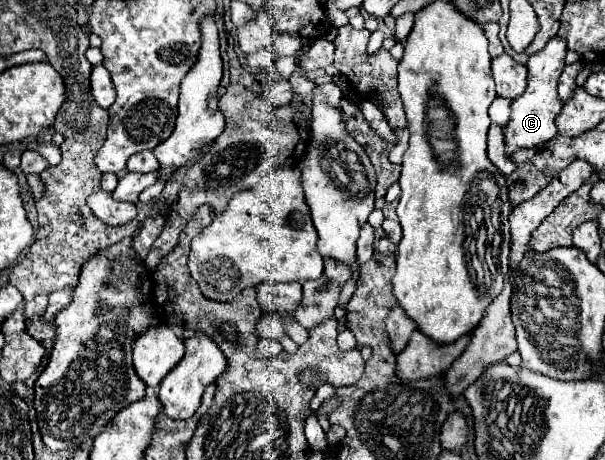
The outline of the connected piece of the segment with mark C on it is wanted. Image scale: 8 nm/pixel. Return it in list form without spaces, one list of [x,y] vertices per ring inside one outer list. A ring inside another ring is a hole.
[[[551,38],[551,42],[537,54],[533,54],[527,62],[527,88],[521,96],[511,100],[511,118],[503,128],[505,136],[505,154],[511,158],[521,148],[533,148],[549,142],[557,136],[555,116],[561,110],[561,98],[557,94],[557,80],[565,66],[563,56],[567,52],[567,44],[563,38]]]

